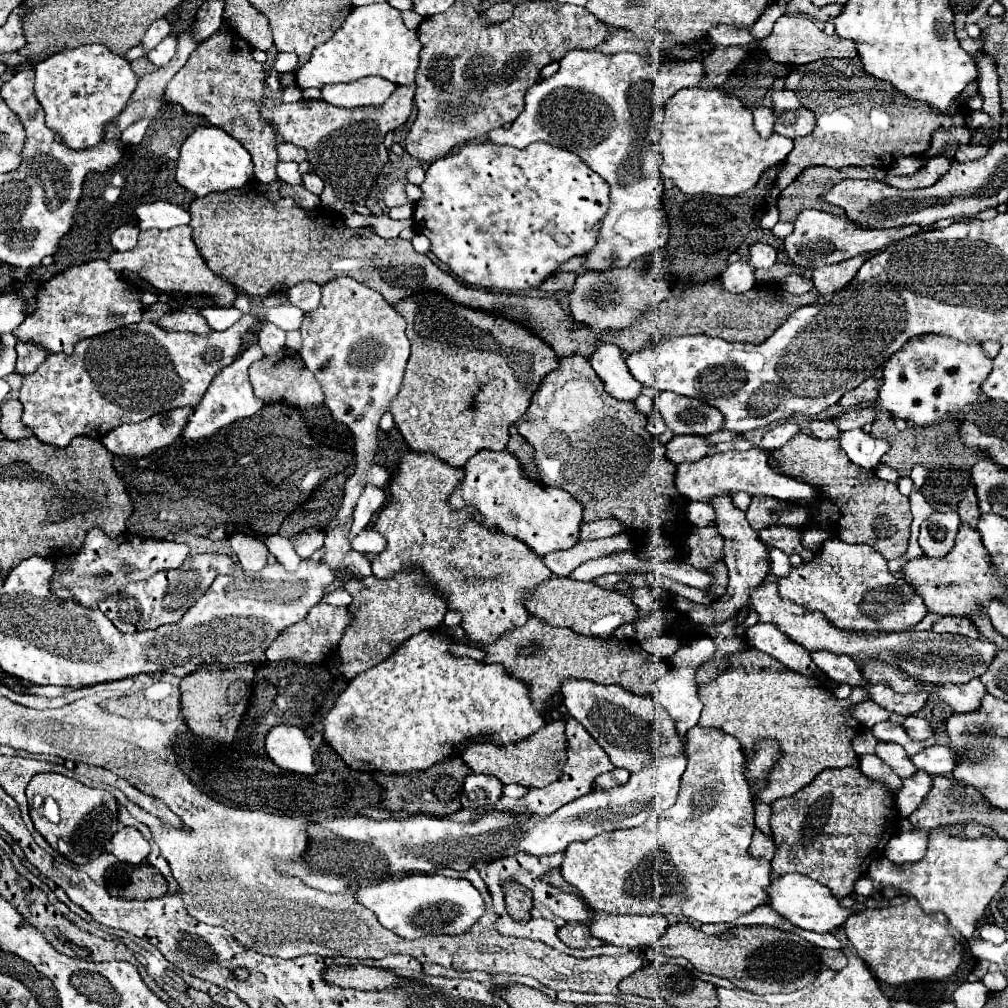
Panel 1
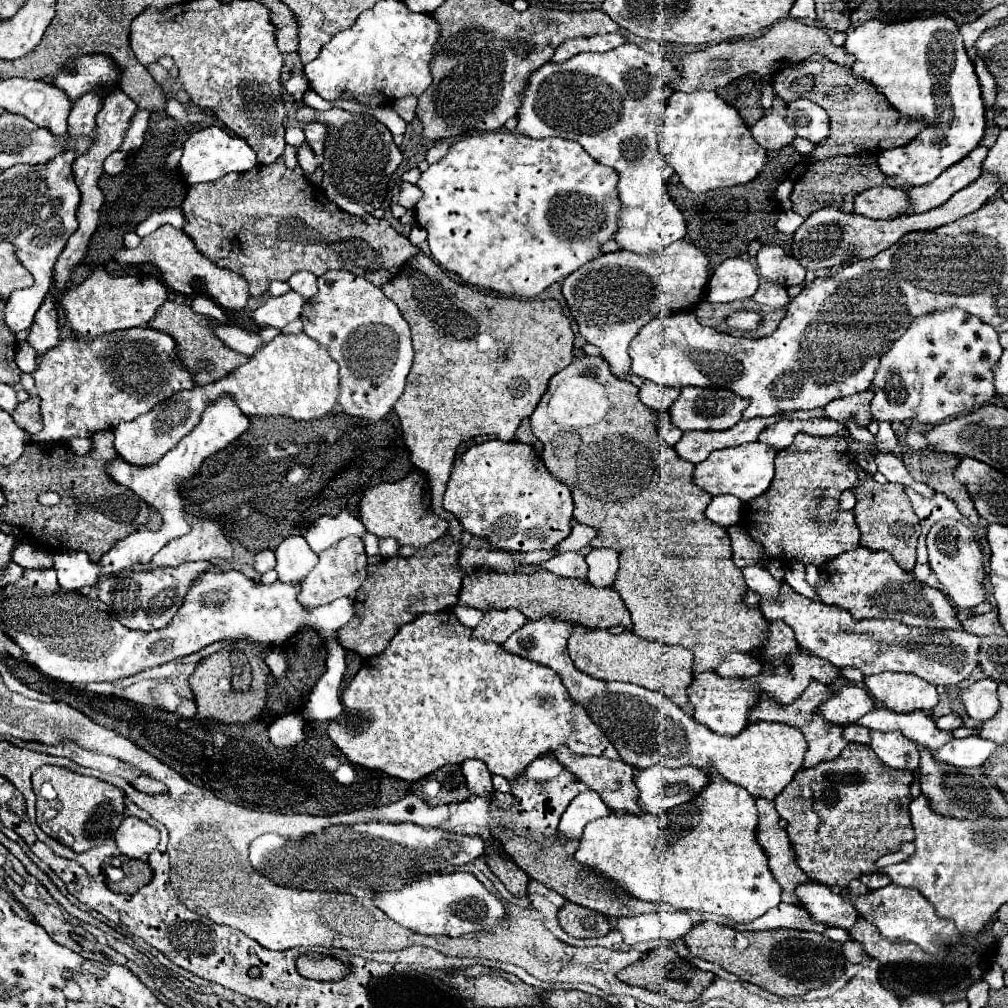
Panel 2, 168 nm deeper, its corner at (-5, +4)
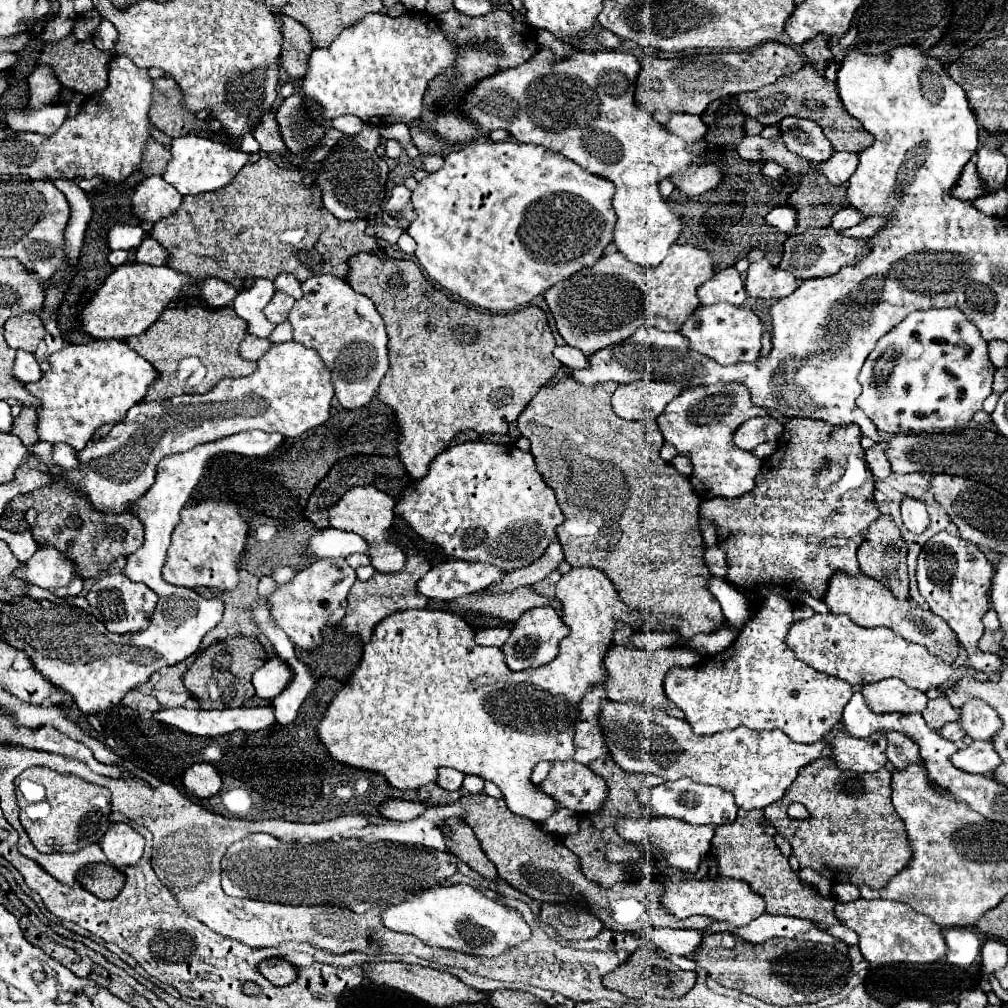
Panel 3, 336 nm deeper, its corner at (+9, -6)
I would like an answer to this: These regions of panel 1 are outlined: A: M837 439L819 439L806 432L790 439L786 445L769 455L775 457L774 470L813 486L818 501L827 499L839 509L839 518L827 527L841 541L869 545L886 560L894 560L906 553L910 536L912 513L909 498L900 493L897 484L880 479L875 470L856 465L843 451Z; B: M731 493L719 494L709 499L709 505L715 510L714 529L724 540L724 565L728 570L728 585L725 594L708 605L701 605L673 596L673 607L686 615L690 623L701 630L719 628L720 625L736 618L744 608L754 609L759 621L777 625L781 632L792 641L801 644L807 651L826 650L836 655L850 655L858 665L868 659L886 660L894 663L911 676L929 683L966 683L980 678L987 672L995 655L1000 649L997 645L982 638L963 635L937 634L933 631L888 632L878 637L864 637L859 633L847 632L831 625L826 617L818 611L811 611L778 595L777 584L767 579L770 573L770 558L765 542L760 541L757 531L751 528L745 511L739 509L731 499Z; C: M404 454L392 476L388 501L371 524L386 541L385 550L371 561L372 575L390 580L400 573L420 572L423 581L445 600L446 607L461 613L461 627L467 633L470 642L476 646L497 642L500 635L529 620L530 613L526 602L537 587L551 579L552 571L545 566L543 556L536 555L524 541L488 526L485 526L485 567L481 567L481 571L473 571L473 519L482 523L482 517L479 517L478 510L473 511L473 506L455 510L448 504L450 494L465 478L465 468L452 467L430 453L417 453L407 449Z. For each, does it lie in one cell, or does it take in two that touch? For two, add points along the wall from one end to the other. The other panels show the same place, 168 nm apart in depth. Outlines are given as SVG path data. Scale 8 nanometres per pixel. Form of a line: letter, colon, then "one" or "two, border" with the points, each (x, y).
A: one
B: two, border (762, 584), (759, 584), (751, 592), (749, 607)
C: one

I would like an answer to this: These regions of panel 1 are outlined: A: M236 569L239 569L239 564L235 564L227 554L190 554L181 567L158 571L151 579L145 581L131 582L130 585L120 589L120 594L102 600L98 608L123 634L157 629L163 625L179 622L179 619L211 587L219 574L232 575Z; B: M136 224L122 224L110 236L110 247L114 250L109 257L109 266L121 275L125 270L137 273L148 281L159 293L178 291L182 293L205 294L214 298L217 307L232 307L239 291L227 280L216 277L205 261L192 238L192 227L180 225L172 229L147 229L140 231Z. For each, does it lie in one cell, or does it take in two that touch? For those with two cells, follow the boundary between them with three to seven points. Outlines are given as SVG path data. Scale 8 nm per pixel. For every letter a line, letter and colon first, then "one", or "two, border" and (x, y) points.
A: one
B: two, border (140, 231), (137, 235), (137, 242), (132, 248), (114, 252)

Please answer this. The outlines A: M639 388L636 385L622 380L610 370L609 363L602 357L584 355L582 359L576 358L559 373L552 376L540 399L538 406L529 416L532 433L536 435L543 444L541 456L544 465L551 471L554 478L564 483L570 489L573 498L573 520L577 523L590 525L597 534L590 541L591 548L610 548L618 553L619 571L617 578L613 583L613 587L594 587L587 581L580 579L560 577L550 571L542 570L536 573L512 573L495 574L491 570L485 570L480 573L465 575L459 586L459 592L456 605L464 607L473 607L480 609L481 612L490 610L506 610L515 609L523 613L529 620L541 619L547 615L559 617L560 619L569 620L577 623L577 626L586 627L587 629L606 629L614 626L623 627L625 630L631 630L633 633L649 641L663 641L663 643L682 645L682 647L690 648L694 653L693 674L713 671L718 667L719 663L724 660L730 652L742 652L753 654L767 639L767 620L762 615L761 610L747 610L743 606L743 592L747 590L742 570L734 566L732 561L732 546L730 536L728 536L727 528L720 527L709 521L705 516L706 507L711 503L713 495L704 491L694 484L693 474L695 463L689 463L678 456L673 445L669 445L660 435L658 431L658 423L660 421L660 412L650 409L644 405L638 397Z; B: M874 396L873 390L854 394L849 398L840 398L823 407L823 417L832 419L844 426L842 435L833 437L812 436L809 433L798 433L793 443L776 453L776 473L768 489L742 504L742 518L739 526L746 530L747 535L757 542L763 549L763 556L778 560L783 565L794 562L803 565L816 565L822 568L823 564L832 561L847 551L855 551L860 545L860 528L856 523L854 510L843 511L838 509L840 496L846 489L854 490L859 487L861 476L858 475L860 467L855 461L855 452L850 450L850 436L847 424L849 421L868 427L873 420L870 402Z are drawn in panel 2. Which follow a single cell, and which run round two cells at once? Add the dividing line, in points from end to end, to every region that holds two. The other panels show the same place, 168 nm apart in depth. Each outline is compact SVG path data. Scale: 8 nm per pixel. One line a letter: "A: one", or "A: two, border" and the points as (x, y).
A: two, border (612, 588), (618, 593), (621, 601), (629, 611), (631, 619), (630, 628)
B: one

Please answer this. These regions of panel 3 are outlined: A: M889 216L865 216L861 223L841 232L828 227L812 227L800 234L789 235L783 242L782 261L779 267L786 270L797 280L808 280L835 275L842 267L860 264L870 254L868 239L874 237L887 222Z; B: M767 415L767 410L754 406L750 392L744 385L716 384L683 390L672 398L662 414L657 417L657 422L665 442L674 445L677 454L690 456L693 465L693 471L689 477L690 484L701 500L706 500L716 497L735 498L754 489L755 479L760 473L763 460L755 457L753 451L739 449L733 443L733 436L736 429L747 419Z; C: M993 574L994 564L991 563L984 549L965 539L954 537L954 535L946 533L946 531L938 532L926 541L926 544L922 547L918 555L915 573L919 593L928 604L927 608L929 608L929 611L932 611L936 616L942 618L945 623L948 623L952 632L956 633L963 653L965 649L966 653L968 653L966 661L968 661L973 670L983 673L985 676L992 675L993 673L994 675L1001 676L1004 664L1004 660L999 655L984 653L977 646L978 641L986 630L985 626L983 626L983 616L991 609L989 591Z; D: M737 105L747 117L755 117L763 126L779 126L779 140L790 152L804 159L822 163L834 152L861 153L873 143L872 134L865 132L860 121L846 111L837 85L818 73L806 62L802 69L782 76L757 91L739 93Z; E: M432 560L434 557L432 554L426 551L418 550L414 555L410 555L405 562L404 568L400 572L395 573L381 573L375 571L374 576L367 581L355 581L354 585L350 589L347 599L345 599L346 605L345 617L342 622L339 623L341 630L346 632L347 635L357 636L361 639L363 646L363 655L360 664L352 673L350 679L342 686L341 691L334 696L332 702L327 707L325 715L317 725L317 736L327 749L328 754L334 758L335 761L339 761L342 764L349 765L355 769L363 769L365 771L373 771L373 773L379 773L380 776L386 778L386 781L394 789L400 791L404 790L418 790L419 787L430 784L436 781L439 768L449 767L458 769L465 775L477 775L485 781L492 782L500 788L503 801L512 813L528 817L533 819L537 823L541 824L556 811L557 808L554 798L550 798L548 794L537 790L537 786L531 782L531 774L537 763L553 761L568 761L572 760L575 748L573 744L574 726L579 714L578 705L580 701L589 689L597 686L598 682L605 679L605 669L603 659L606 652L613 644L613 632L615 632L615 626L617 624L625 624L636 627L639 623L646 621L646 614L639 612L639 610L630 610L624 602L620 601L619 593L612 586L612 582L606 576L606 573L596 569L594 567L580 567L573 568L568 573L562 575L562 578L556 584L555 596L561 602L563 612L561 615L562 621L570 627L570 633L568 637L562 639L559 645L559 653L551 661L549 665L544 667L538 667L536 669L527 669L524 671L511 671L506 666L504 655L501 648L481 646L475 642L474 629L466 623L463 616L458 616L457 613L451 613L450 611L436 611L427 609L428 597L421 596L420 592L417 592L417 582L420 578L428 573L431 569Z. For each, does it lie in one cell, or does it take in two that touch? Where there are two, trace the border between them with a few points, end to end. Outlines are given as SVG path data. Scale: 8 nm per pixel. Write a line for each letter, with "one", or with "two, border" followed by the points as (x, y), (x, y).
A: two, border (840, 232), (854, 236), (867, 239)
B: one
C: one
D: two, border (778, 124), (785, 116), (789, 115), (810, 118), (821, 128), (834, 151)
E: two, border (426, 608), (393, 612), (373, 629), (371, 637), (364, 645)

